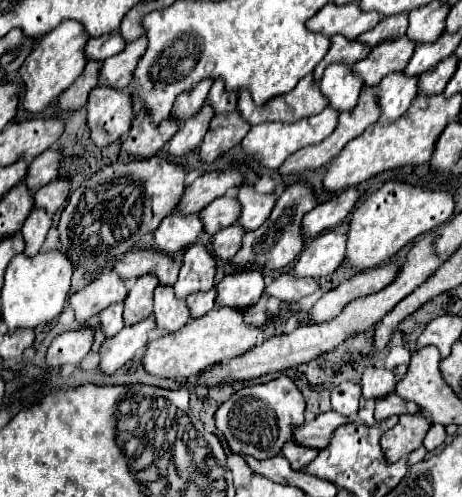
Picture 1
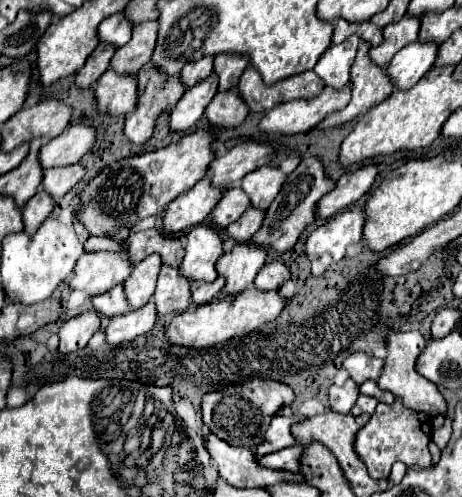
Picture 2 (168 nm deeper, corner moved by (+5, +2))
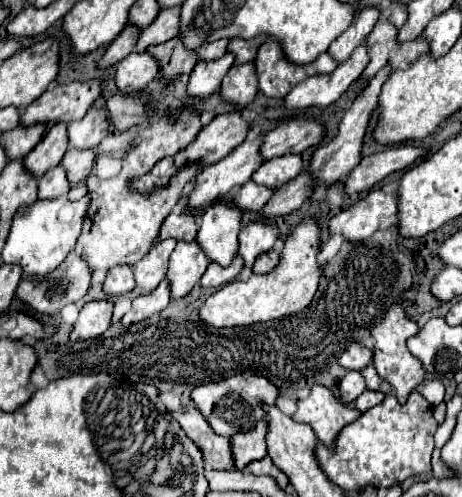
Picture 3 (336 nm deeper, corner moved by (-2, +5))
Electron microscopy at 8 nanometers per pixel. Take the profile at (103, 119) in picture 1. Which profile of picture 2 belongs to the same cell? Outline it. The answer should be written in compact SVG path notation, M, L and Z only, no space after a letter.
M108 68L96 84L96 100L100 114L130 114L138 100L138 84L134 74L116 74Z

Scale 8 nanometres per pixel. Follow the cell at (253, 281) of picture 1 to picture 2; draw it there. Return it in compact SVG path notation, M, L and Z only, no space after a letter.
M234 244L234 248L216 264L220 276L226 278L224 292L226 294L240 294L244 288L254 284L258 270L266 262L266 250L254 244Z

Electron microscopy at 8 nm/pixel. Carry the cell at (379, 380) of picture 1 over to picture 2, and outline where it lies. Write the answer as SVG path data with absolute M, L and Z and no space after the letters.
M356 352L356 356L348 356L348 360L344 360L344 368L350 372L350 378L356 384L362 384L364 380L378 380L382 364L384 360L368 356L364 352Z

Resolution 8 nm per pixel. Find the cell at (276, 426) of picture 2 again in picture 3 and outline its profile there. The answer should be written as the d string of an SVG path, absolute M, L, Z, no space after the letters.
M259 421L259 425L251 433L239 433L239 437L231 439L231 447L235 453L235 469L245 469L251 461L267 455L267 421Z

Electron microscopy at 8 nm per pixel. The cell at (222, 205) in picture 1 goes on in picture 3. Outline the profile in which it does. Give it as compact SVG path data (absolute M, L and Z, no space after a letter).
M247 181L235 195L235 207L241 211L261 211L271 195L273 189L259 187L253 181Z

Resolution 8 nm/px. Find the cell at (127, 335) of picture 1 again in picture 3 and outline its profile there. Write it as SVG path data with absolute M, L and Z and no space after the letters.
M163 281L155 291L133 299L133 307L129 313L123 315L121 323L123 323L123 327L129 327L137 321L153 317L155 313L163 311L167 305L169 305L169 285L167 285L167 281Z

